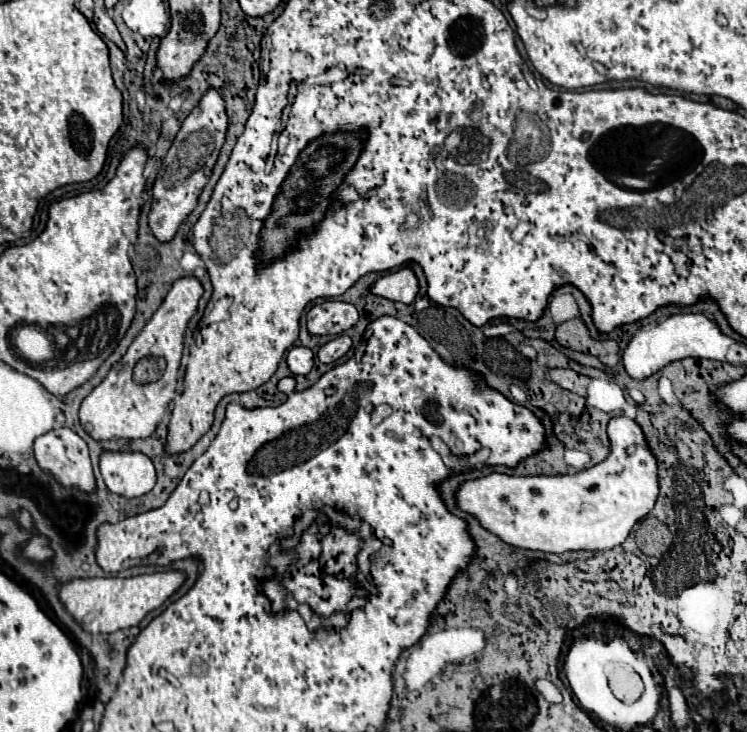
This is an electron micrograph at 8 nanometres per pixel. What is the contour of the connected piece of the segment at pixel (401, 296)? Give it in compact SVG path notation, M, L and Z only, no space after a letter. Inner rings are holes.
M403 267L395 273L389 273L381 279L377 279L375 285L371 287L371 291L379 297L385 297L391 301L401 301L401 303L409 305L415 299L419 285L417 285L413 271L409 267Z

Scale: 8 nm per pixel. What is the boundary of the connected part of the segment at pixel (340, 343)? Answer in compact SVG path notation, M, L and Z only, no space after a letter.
M341 333L335 339L331 339L329 343L325 343L319 349L317 357L319 357L321 363L333 363L333 361L341 359L349 349L351 349L351 337L347 333Z

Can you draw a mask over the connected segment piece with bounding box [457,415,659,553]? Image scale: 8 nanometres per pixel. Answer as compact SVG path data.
M621 415L607 425L611 455L581 473L557 477L523 477L491 473L481 479L465 481L457 491L457 503L463 511L475 515L485 529L505 543L545 553L565 551L607 551L621 545L633 525L655 505L657 461L647 449L641 427Z

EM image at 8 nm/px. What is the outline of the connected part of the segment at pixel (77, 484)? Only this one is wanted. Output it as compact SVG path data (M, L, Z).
M53 429L41 437L35 439L35 459L37 459L37 465L45 471L45 473L51 473L53 479L65 487L65 489L79 489L81 493L95 493L97 491L97 485L95 485L95 477L93 477L93 471L91 471L91 465L89 465L89 453L87 453L87 447L85 447L85 441L71 429Z

